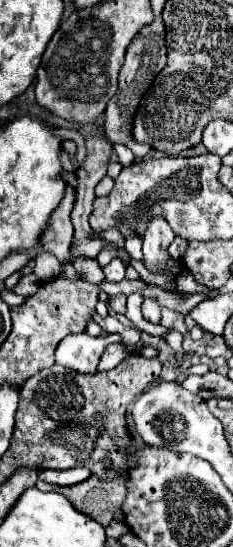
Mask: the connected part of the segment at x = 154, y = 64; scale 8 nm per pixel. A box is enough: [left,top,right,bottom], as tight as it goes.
[105,17,167,159]

